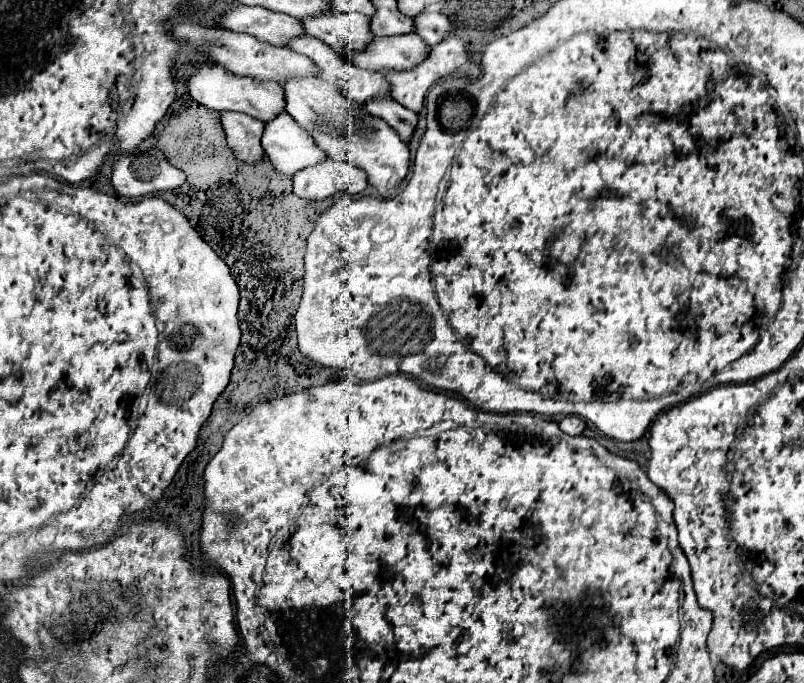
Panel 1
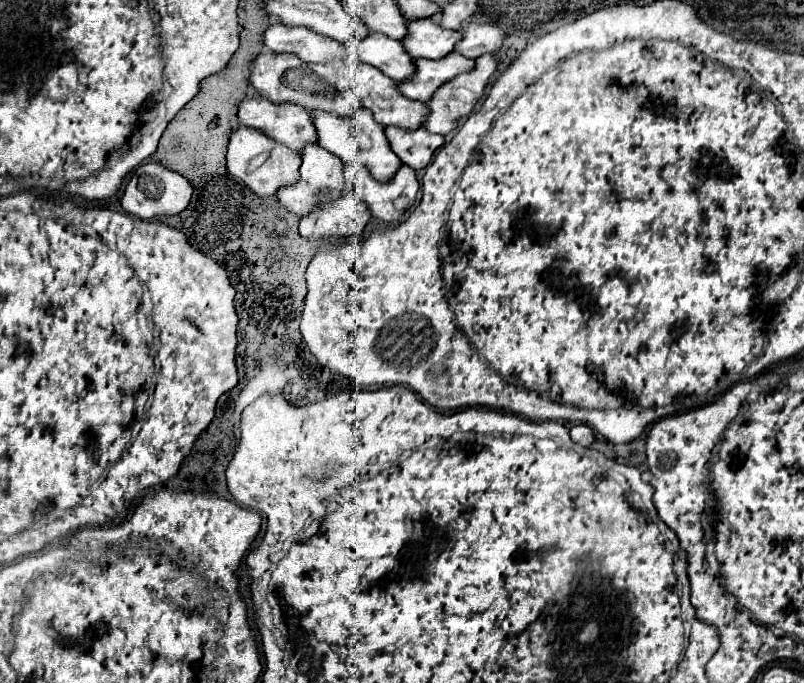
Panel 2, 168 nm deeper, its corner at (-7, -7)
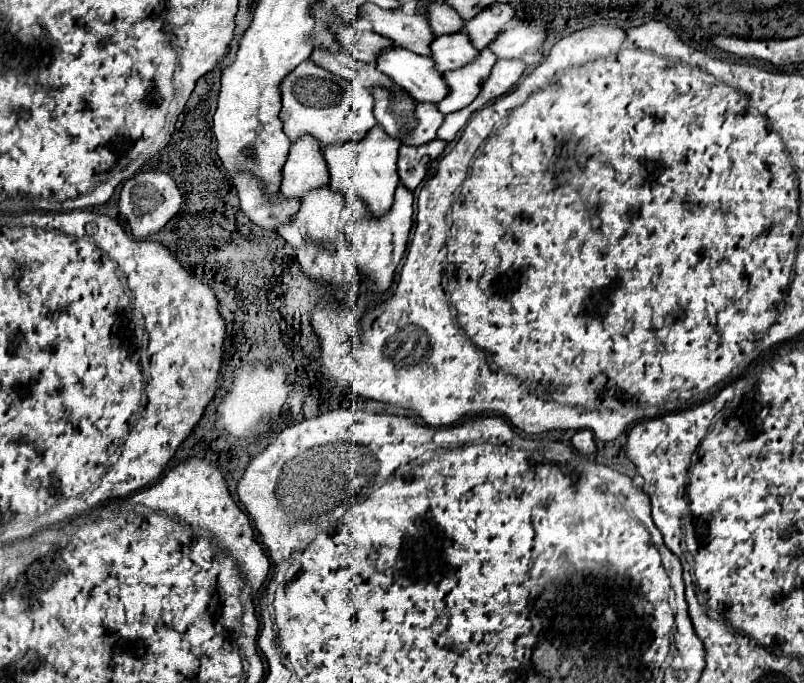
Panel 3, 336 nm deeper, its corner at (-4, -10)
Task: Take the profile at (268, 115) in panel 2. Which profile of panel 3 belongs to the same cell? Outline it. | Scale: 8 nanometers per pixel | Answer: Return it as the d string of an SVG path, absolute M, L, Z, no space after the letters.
M303 136L299 142L291 144L287 164L283 166L281 194L285 198L295 198L297 202L301 202L307 192L327 184L329 172L315 138Z

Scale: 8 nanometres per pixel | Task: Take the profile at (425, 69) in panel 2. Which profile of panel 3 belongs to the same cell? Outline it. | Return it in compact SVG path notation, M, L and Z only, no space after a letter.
M487 48L479 54L475 62L471 62L471 66L463 66L463 70L445 72L443 76L447 78L447 84L451 86L451 94L437 104L439 112L451 114L471 104L481 92L483 82L489 78L495 62L497 62L497 56Z

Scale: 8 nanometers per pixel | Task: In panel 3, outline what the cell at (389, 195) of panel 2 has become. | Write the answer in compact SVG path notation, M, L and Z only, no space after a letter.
M399 186L391 210L387 212L387 216L381 218L369 218L367 208L363 208L359 200L345 202L345 212L351 212L349 220L345 222L345 234L349 240L349 248L357 254L357 266L371 282L371 290L383 294L391 288L395 270L407 248L409 230L413 224L413 194L409 190L403 190L403 186Z

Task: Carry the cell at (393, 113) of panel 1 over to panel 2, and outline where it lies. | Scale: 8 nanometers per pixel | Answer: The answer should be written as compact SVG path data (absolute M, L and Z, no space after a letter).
M386 127L386 137L392 145L392 151L402 159L402 163L412 169L422 169L430 163L432 153L444 143L442 135L432 135L426 129L402 129Z

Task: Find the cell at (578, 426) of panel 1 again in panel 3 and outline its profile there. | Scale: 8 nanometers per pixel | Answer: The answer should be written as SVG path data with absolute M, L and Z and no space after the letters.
M579 430L575 436L573 436L573 446L583 452L583 454L593 454L597 450L595 446L595 438L589 430Z

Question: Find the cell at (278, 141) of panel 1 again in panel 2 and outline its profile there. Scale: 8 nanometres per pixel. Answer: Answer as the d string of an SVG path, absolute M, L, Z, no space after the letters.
M306 143L302 149L302 167L300 167L300 181L294 185L280 187L276 197L280 203L296 213L298 217L306 215L306 211L312 211L312 207L318 203L318 193L320 189L328 189L332 197L338 197L344 193L344 175L342 175L342 161L332 155L330 151L322 149L318 143Z

